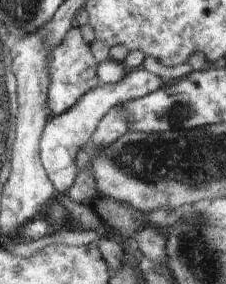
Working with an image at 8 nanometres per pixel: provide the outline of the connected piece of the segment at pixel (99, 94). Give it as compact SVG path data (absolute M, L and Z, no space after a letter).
M143 67L131 69L131 72L121 83L114 86L101 84L79 98L79 102L68 112L51 117L45 124L40 137L39 149L42 166L54 185L56 195L67 194L75 183L79 172L75 161L76 151L91 139L93 132L107 112L118 103L142 98L157 91L163 86L163 83L159 76L148 72Z

